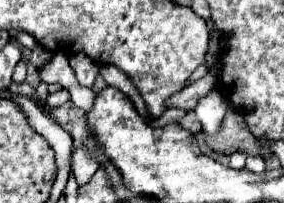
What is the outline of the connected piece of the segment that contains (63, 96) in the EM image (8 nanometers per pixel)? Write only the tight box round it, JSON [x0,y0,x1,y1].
[47,90,71,108]

